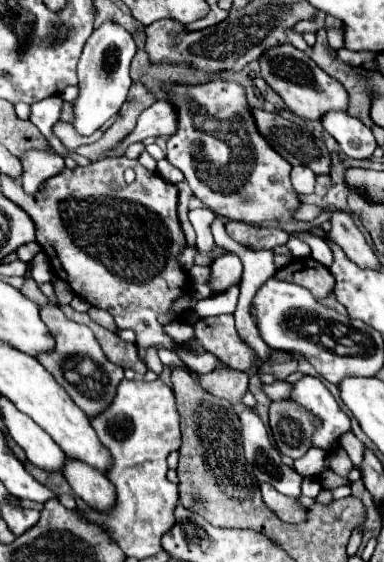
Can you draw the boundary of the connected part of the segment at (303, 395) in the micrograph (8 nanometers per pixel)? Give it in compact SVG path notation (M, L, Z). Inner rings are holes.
M302 377L292 385L290 401L298 403L310 415L314 415L320 425L312 435L312 447L332 453L338 449L338 439L342 433L350 431L350 419L340 409L332 393L316 377Z

